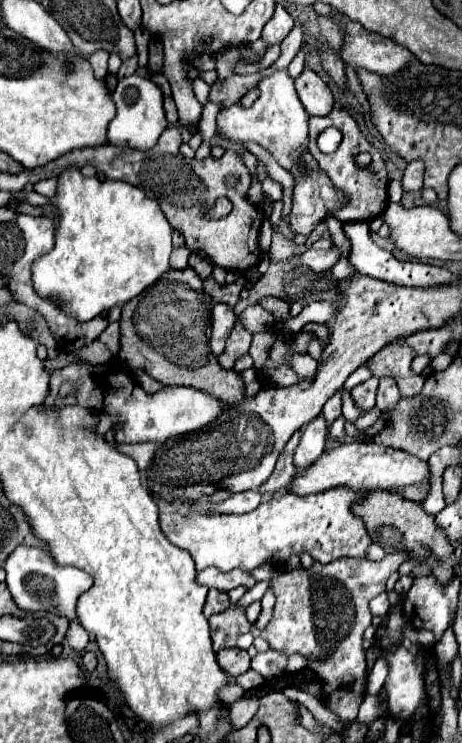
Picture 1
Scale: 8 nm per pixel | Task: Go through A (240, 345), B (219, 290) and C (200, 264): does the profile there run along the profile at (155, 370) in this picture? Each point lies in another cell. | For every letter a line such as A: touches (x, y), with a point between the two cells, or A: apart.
A: touches (221, 365)
B: touches (207, 293)
C: touches (196, 272)

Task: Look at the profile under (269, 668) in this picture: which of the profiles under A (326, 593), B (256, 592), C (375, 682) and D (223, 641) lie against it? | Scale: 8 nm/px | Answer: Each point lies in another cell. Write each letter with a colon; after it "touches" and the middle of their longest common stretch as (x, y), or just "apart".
A: touches (279, 651)
B: apart
C: apart
D: apart

